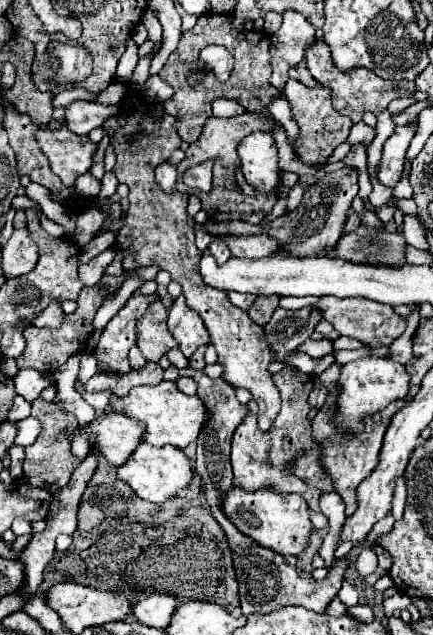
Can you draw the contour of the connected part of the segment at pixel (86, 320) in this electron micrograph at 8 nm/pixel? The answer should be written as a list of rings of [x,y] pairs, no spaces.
[[[102,276],[102,280],[96,286],[84,286],[77,299],[77,308],[68,314],[62,322],[60,328],[38,328],[38,326],[28,326],[24,330],[24,340],[26,340],[26,350],[24,354],[16,360],[20,368],[34,368],[42,374],[54,374],[58,366],[62,366],[74,352],[80,352],[86,344],[88,338],[94,332],[92,320],[96,310],[102,306],[102,292],[110,292],[110,288],[118,290],[124,282],[124,276]]]

